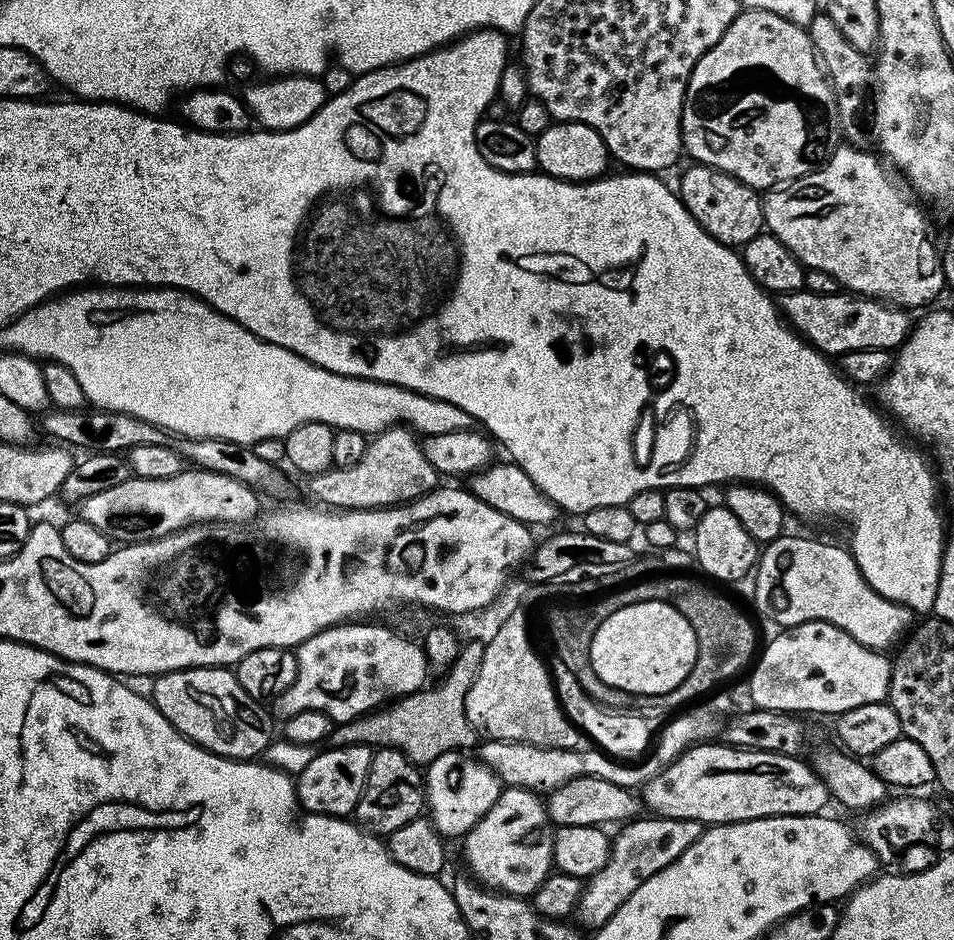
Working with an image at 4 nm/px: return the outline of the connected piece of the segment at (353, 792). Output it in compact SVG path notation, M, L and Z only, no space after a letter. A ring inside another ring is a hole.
M366 744L325 748L325 752L317 751L310 766L306 766L306 770L302 770L302 774L295 777L296 797L305 813L314 816L351 817L356 811L358 802L362 798L362 790L366 786L373 749Z

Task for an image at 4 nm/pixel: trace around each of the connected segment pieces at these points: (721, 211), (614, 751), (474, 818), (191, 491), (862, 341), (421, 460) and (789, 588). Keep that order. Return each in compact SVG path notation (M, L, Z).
M695 162L689 165L680 176L678 195L686 210L690 210L694 222L698 222L698 226L702 226L702 230L706 230L710 238L728 245L729 248L739 249L748 244L750 238L765 231L764 202L757 189L746 186L746 182L722 170L714 170Z
M553 659L550 664L550 675L560 709L575 728L580 729L591 743L592 740L596 743L593 745L599 751L628 762L633 758L643 757L653 747L654 737L658 732L658 724L653 717L642 716L638 712L622 708L607 708L605 704L600 704L594 698L590 698L586 690L582 690L578 678L570 674L566 662Z
M463 751L442 754L442 758L434 758L434 762L426 768L426 812L432 825L445 838L463 838L488 813L490 806L498 802L501 791L500 778L480 763L475 755L465 754Z
M185 470L174 474L174 478L157 480L133 478L126 482L118 482L106 490L98 490L98 494L90 494L90 498L79 501L78 516L79 519L90 522L90 526L102 530L102 534L106 534L113 542L119 542L121 545L141 544L147 540L157 540L191 524L207 524L210 520L224 520L227 524L247 522L261 511L259 498L261 499L247 484L229 476L205 470Z
M841 290L834 294L789 292L781 295L778 307L790 327L829 358L839 358L850 351L895 350L910 331L909 313L899 306L871 296L858 296Z
M397 426L373 435L367 441L367 448L362 454L362 458L359 458L353 465L345 468L333 466L326 472L319 472L316 476L307 477L306 483L308 483L309 494L316 499L313 501L319 502L329 509L369 512L371 508L395 508L398 504L412 503L419 496L424 496L437 487L438 474L430 466L430 462L426 462L421 441L409 429Z
M791 534L779 536L772 543L763 545L754 569L755 576L756 608L766 619L780 624L776 626L793 628L795 624L802 622L830 622L846 630L846 634L850 634L854 642L862 642L862 646L888 650L892 643L895 645L909 631L914 620L914 614L906 606L882 598L882 594L878 594L868 585L847 547L839 548L838 545L827 544L824 540L811 540L808 536Z

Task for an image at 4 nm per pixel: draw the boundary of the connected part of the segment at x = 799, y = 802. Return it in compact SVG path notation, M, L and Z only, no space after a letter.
M697 742L689 746L670 766L642 786L640 797L645 809L661 819L693 820L701 826L733 824L771 816L814 816L823 813L827 809L824 807L830 804L826 782L822 782L811 763L801 757L734 748L723 742Z

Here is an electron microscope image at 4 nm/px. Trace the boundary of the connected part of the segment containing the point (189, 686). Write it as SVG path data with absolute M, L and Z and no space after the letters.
M231 667L182 668L179 672L165 672L164 675L155 677L151 684L150 699L156 705L156 709L187 740L193 740L197 746L206 749L208 752L225 756L228 760L255 761L257 758L263 757L266 746L270 746L273 742L273 713L269 709L268 713L264 709L267 707L261 701L250 698L250 694L246 694L246 690L242 690L235 671Z

